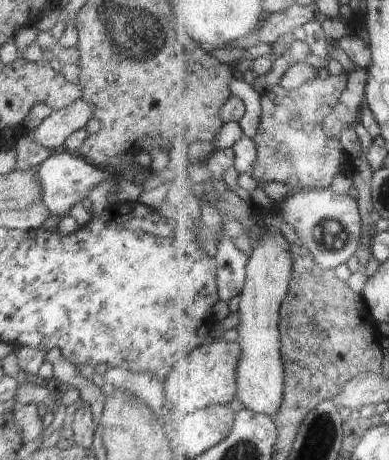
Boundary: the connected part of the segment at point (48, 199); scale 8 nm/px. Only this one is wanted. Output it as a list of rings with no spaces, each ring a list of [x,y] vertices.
[[[63,151],[63,153],[52,153],[41,165],[37,167],[37,181],[41,185],[41,195],[43,202],[47,206],[49,213],[57,217],[65,217],[75,213],[75,207],[89,191],[102,181],[116,178],[118,176],[109,174],[107,171],[99,169],[98,166],[87,162],[81,155]]]

